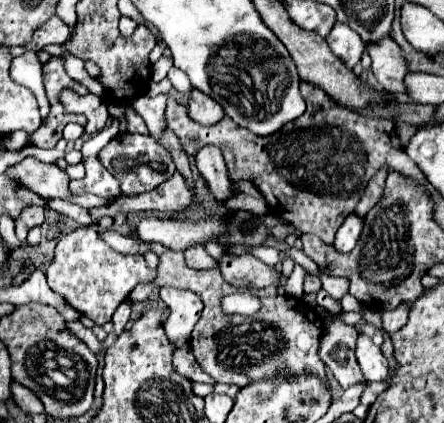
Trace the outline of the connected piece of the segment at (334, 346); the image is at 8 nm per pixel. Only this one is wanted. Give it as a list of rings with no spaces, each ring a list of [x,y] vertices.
[[[335,320],[323,330],[323,336],[321,336],[319,358],[325,362],[327,368],[331,368],[333,376],[339,380],[343,388],[365,380],[355,360],[357,334],[359,332],[355,330],[355,326],[347,326]]]

